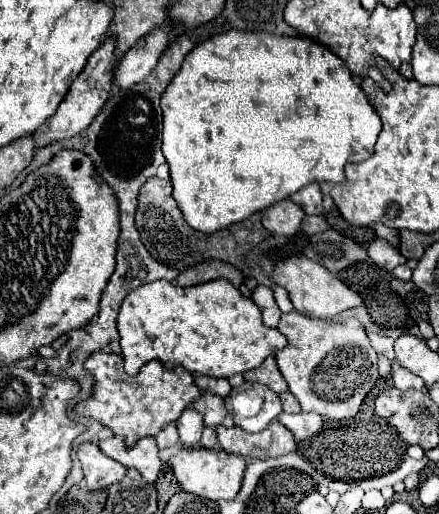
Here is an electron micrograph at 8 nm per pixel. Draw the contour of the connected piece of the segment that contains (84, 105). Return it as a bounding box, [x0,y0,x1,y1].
[33,38,115,148]

